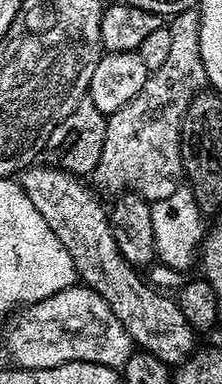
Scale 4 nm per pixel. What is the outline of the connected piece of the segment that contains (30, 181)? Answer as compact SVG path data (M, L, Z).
M49 163L38 164L21 170L22 190L28 199L32 199L32 207L40 211L44 223L52 227L52 235L60 239L64 251L68 251L75 265L77 280L96 291L96 295L100 295L100 299L112 307L112 315L120 319L124 331L128 331L141 352L156 355L156 359L171 367L181 365L195 352L196 334L181 314L177 300L148 284L143 274L135 266L129 265L124 255L120 255L120 247L116 247L116 239L110 230L107 206L98 202L99 194L89 184L82 185L86 183L74 174L55 169Z

